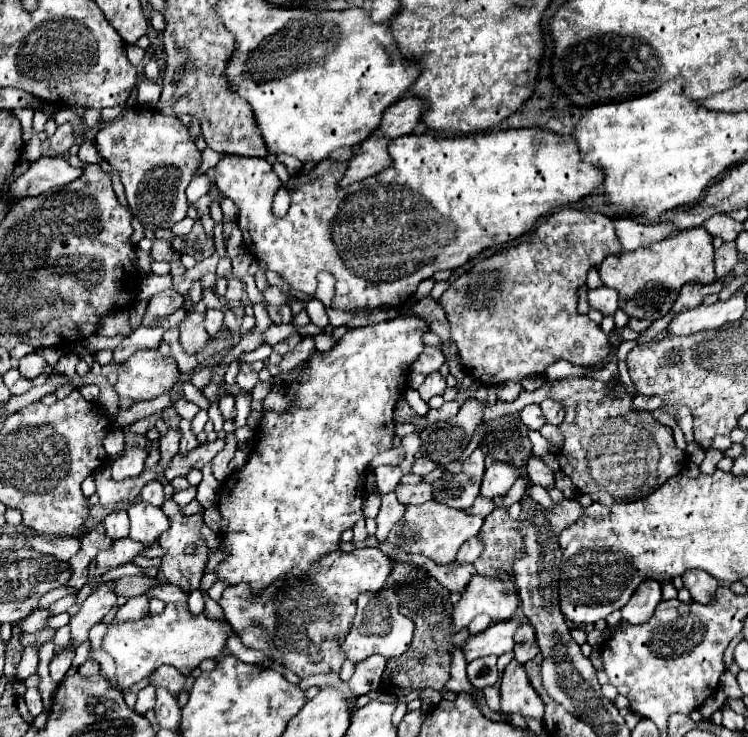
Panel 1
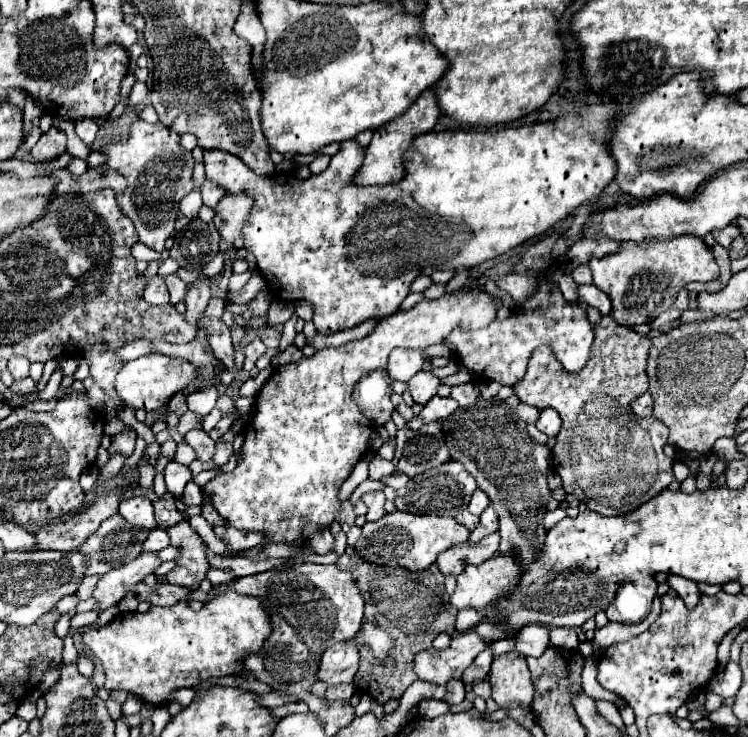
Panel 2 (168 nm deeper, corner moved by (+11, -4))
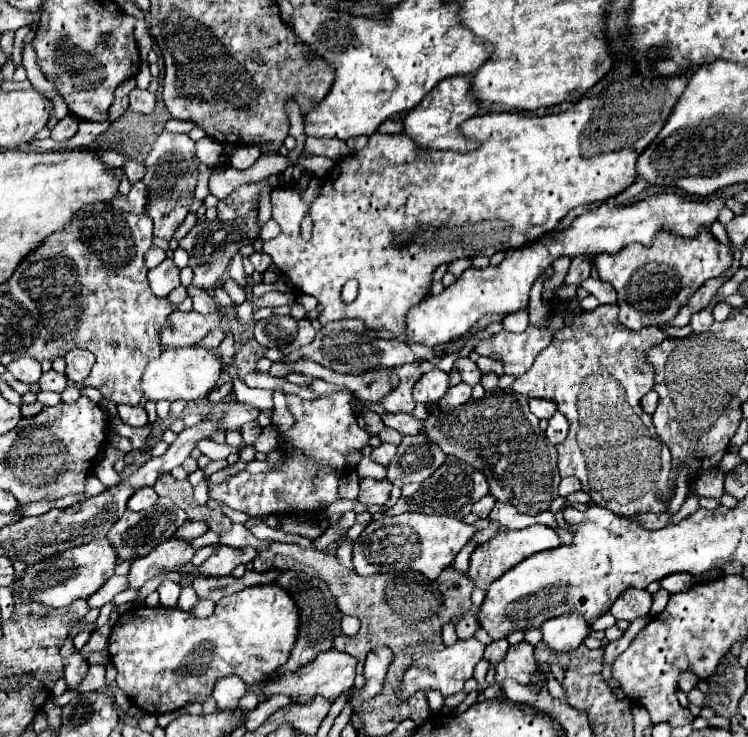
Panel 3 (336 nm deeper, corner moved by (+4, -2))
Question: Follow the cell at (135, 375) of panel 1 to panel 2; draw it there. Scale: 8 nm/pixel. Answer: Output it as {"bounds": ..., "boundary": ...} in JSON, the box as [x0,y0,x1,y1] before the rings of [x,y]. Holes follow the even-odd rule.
{"bounds":[116,353,198,411],"boundary":[[[152,353],[124,363],[122,371],[116,375],[116,391],[126,401],[128,407],[152,411],[164,407],[178,391],[184,391],[194,381],[196,375],[198,375],[198,367],[194,367],[192,363],[178,357]]]}

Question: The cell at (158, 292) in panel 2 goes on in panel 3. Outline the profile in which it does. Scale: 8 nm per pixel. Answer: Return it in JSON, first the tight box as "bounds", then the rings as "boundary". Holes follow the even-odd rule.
{"bounds":[149,259,181,297],"boundary":[[[165,259],[161,265],[149,271],[149,285],[155,293],[155,297],[167,297],[173,289],[181,285],[179,281],[179,269],[171,259]]]}

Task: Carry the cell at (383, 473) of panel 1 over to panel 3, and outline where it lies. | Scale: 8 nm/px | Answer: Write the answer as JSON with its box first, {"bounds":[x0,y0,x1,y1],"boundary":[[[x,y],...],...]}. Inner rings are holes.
{"bounds":[371,443,395,467],"boundary":[[[381,443],[377,449],[371,451],[371,459],[381,463],[383,467],[387,467],[391,463],[391,457],[395,457],[395,445],[389,445],[389,443]]]}

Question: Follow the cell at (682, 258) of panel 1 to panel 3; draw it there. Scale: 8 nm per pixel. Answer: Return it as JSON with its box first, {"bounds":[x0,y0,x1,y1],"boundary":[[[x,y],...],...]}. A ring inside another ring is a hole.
{"bounds":[595,229,731,329],"boundary":[[[703,229],[699,237],[671,237],[669,233],[657,233],[651,247],[627,245],[615,255],[599,253],[595,257],[595,269],[603,281],[609,281],[617,291],[619,323],[627,329],[643,329],[647,325],[665,325],[677,311],[687,305],[689,297],[713,277],[721,277],[731,267],[731,249],[721,245],[709,229]]]}

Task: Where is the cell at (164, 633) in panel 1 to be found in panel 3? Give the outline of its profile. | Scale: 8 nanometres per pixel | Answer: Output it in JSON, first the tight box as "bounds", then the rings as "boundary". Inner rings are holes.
{"bounds":[109,585,299,713],"boundary":[[[275,585],[247,587],[239,593],[223,597],[213,615],[199,619],[179,609],[165,607],[131,607],[113,625],[109,635],[111,663],[117,667],[117,685],[127,697],[145,713],[171,713],[191,701],[203,701],[211,695],[213,685],[227,677],[237,675],[249,687],[261,683],[269,673],[289,659],[289,651],[297,639],[299,615],[291,595]]]}

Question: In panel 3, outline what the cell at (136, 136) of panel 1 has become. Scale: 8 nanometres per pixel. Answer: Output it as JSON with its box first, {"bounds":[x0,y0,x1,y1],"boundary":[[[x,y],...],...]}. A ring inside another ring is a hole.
{"bounds":[145,131,199,239],"boundary":[[[161,131],[145,157],[145,189],[147,189],[147,209],[145,215],[153,219],[153,235],[161,239],[171,239],[173,233],[183,223],[193,201],[193,191],[199,177],[199,159],[195,155],[195,143],[189,135],[177,135]]]}

